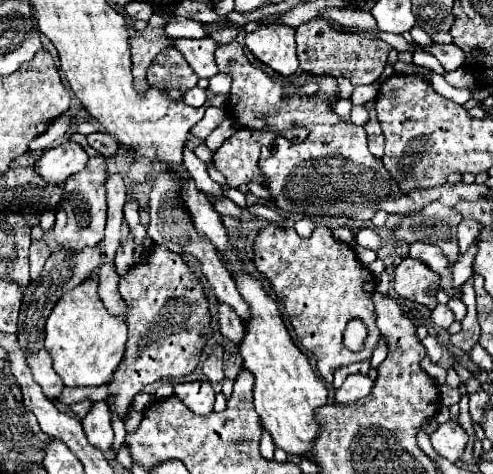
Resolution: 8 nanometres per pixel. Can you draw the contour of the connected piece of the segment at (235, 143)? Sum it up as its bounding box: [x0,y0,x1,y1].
[213,129,307,187]

